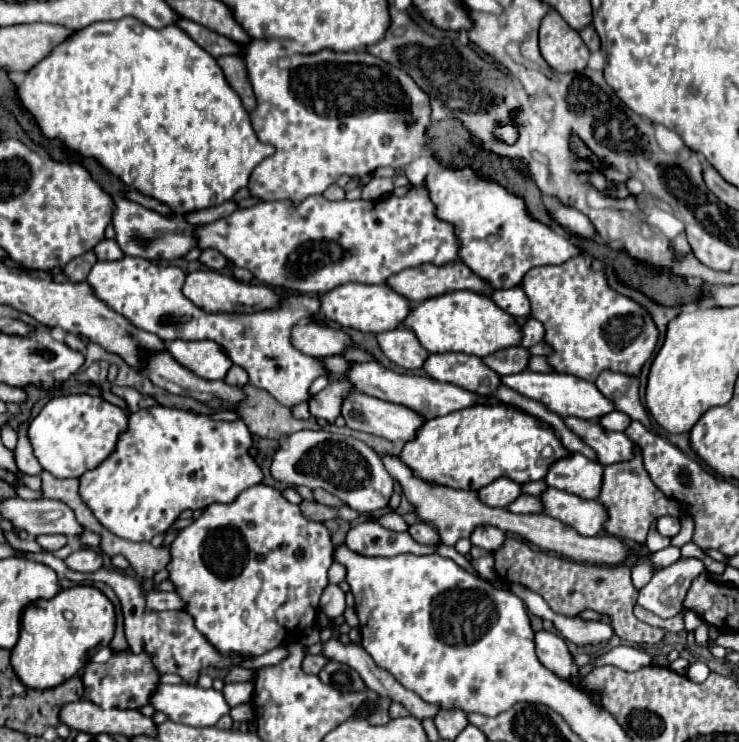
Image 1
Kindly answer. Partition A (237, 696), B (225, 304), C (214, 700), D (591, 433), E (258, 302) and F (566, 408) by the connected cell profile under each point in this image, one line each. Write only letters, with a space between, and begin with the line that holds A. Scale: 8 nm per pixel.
A
B E
C
D
F

